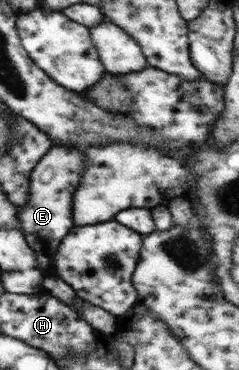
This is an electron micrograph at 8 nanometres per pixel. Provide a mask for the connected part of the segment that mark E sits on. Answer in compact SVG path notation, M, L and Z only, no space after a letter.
M53 145L31 171L28 201L18 207L18 219L22 226L22 233L27 244L41 260L38 267L45 279L54 275L55 252L62 244L63 237L69 234L69 228L73 228L71 196L80 183L81 171L84 171L84 156L80 150Z

